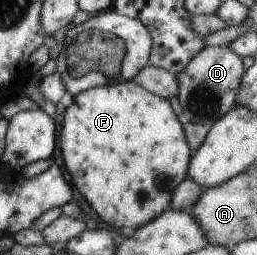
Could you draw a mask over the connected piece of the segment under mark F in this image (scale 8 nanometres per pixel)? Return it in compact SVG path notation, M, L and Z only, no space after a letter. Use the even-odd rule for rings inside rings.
M133 80L92 87L74 95L61 129L61 151L71 181L105 223L136 229L169 209L173 191L186 178L191 161L183 123L169 100L149 93Z

